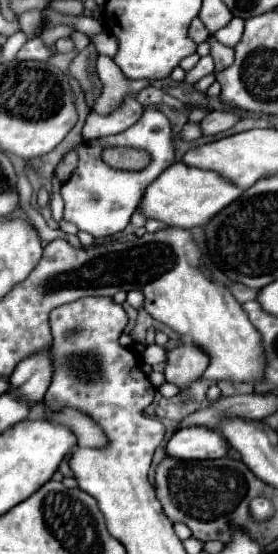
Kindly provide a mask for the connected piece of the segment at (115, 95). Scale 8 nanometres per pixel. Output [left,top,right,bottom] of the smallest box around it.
[93,55,150,113]

